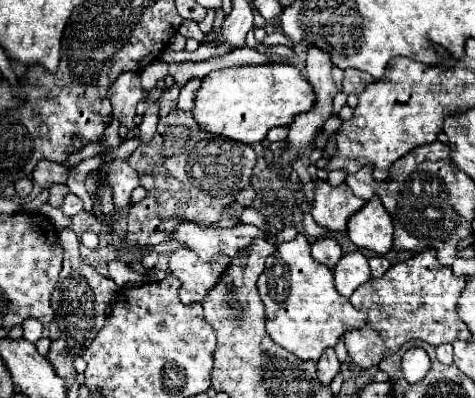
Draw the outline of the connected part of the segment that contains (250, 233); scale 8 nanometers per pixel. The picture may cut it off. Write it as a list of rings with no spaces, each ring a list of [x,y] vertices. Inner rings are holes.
[[[179,222],[171,232],[171,240],[193,250],[201,260],[209,260],[213,254],[233,256],[257,236],[265,236],[263,230],[251,224],[237,224],[231,228],[201,226],[197,222]]]

